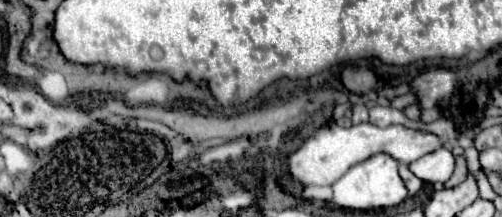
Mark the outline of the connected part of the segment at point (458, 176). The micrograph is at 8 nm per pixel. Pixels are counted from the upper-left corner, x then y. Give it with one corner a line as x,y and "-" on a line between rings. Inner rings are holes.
459,157
455,163
455,171
451,175
451,179
445,183
445,187
455,187
459,183
463,183
467,179
467,165
465,165
465,157

